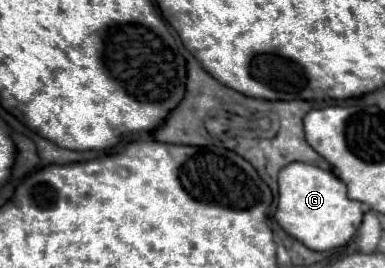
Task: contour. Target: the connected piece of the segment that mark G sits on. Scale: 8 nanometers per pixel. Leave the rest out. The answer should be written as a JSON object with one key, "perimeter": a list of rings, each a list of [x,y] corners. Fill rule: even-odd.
{"perimeter":[[[292,162],[280,170],[274,218],[288,236],[296,238],[310,250],[332,250],[344,246],[356,234],[362,214],[362,204],[348,198],[346,184],[332,172],[304,162]]]}

